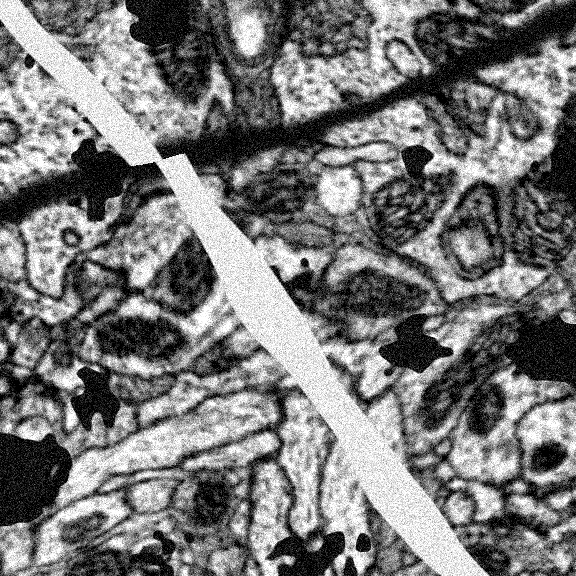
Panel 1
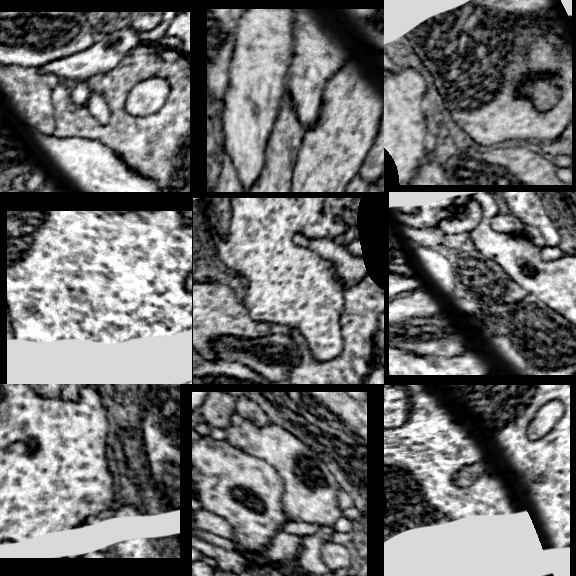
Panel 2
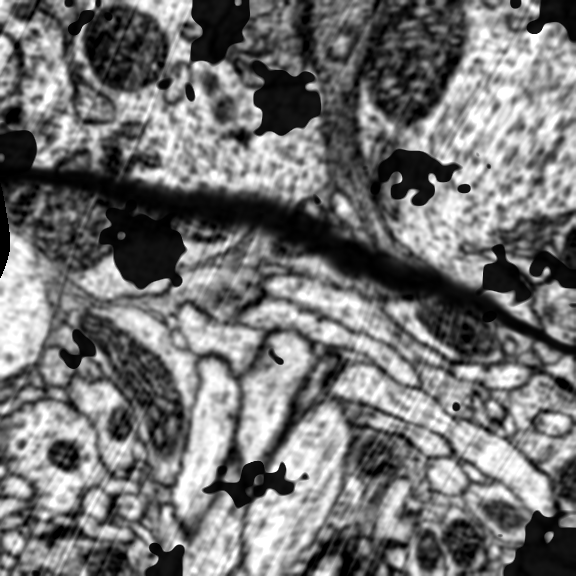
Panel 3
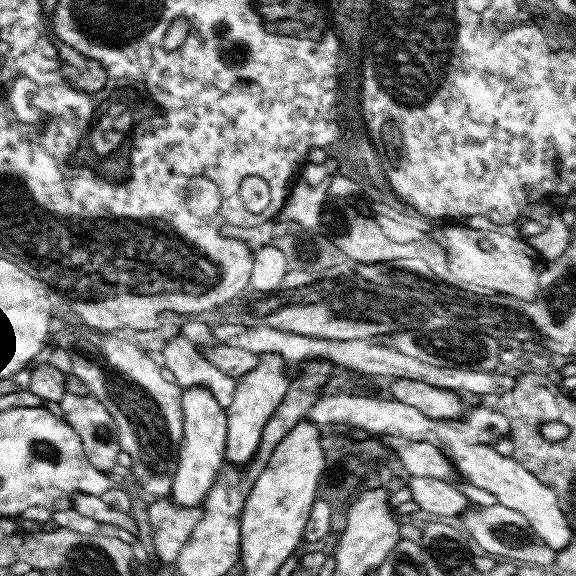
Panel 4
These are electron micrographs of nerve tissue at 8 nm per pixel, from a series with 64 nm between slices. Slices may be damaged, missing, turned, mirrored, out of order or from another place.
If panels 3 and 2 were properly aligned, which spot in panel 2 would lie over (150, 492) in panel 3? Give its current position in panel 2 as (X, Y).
(359, 540)

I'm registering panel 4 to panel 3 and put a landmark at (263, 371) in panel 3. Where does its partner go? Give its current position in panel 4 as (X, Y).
(242, 410)

